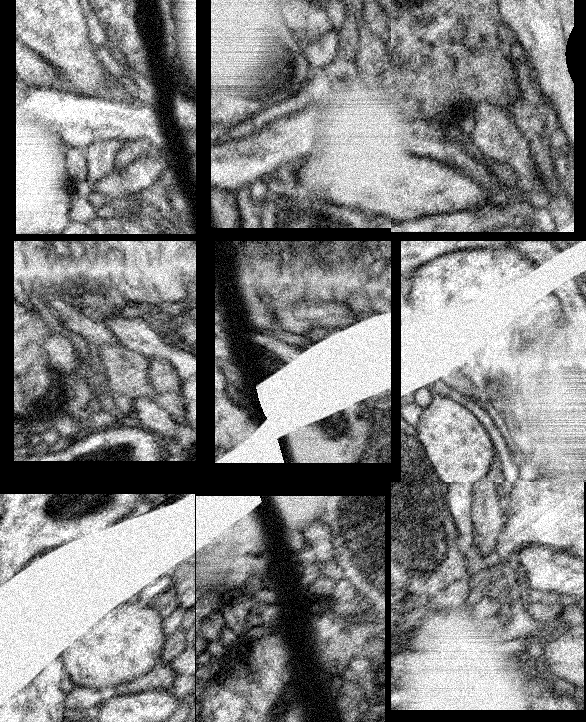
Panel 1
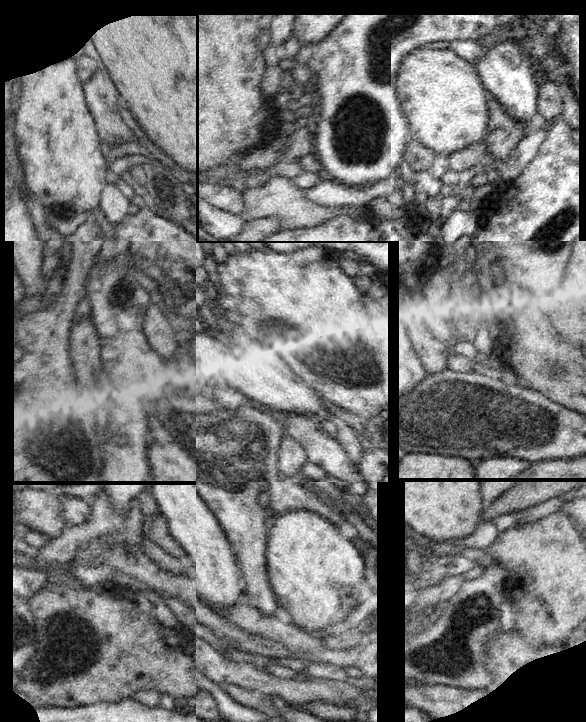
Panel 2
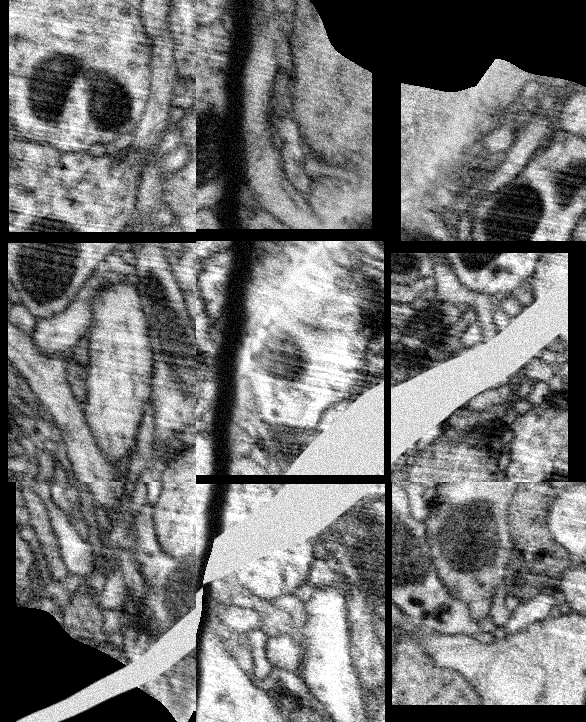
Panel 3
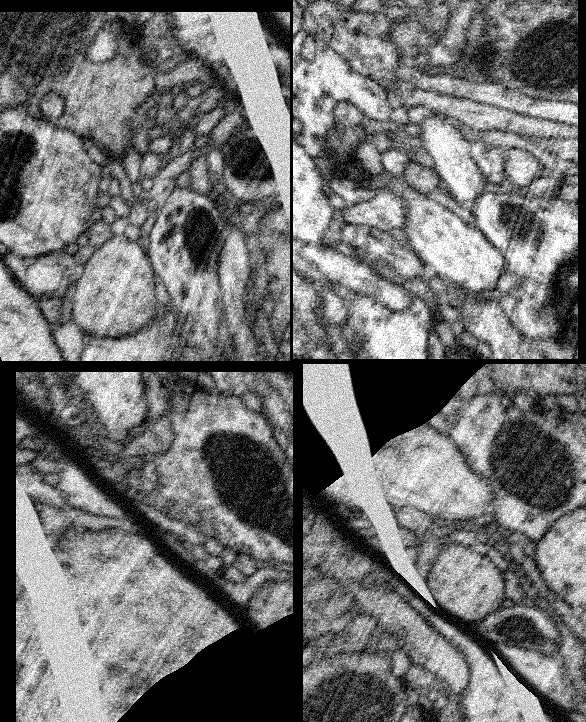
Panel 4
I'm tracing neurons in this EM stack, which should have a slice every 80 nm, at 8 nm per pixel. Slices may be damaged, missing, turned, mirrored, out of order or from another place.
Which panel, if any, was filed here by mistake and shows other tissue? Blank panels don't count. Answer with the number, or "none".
none

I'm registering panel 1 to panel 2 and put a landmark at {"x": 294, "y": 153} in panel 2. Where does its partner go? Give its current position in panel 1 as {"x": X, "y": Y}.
{"x": 90, "y": 415}

